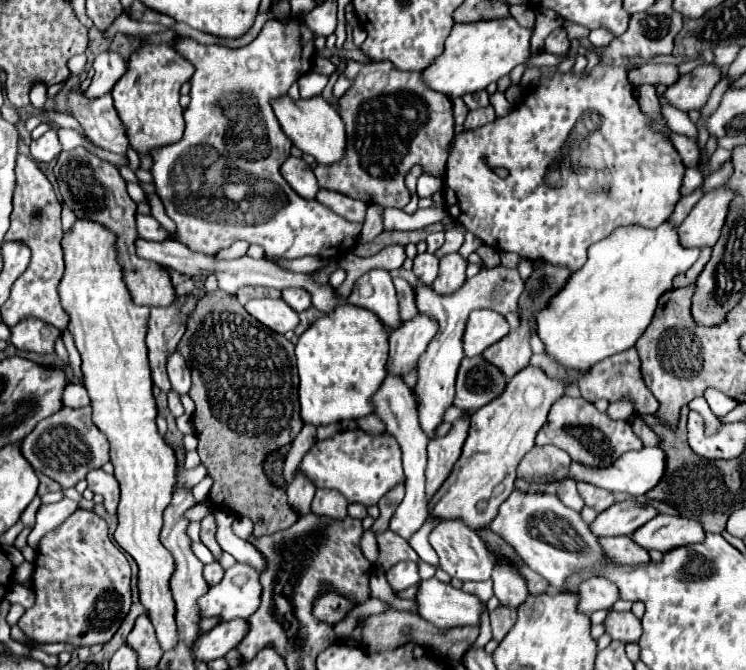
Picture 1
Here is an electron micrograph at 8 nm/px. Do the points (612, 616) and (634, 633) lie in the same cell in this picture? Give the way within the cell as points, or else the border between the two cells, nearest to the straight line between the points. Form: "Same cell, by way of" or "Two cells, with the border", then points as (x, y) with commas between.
Same cell, by way of (632, 627)

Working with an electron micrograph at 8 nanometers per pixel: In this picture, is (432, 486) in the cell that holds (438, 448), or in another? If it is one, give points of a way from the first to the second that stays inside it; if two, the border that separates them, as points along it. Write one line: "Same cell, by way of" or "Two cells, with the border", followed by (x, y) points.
Same cell, by way of (435, 458)

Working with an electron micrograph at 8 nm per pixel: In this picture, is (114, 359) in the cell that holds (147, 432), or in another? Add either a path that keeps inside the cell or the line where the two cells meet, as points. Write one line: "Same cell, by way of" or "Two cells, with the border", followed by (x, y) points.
Same cell, by way of (130, 419)

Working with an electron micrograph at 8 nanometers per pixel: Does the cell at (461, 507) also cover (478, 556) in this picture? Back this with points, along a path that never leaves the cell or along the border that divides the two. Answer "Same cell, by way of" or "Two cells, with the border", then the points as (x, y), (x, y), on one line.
Two cells, with the border (441, 520), (462, 519), (464, 521), (464, 524), (467, 525), (467, 527), (476, 530)

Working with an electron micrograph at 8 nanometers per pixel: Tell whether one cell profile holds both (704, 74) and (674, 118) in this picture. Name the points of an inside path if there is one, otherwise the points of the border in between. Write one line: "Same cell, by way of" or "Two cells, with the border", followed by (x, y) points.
Two cells, with the border (668, 86), (668, 89), (665, 93), (666, 100), (668, 100), (668, 102), (671, 105), (673, 105), (674, 108), (687, 112)

